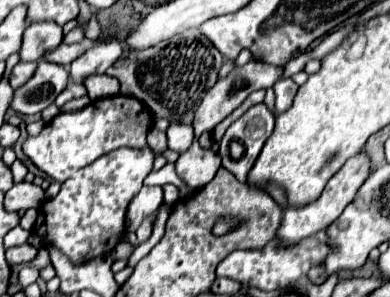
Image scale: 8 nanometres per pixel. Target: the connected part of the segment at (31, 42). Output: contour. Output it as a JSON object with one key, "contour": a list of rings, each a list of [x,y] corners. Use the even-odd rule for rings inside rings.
{"contour":[[[52,21],[28,25],[22,35],[22,47],[18,51],[20,61],[34,61],[34,57],[40,61],[48,51],[62,43],[62,37],[62,27]]]}

